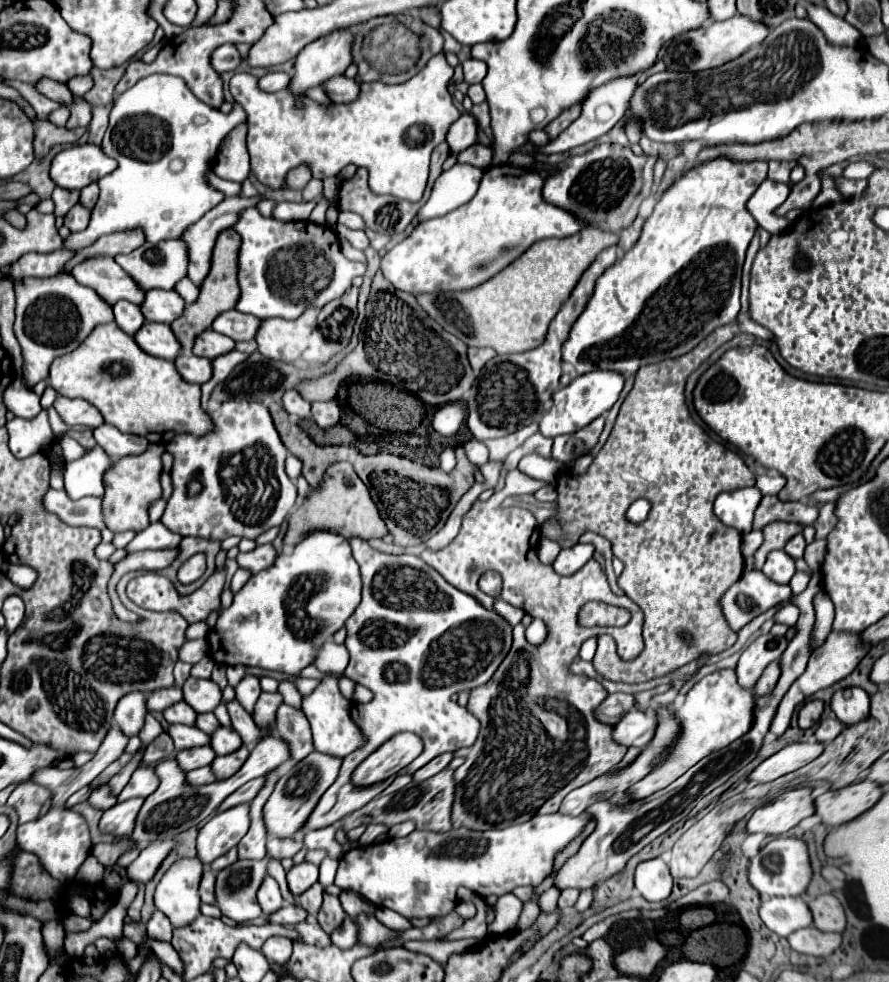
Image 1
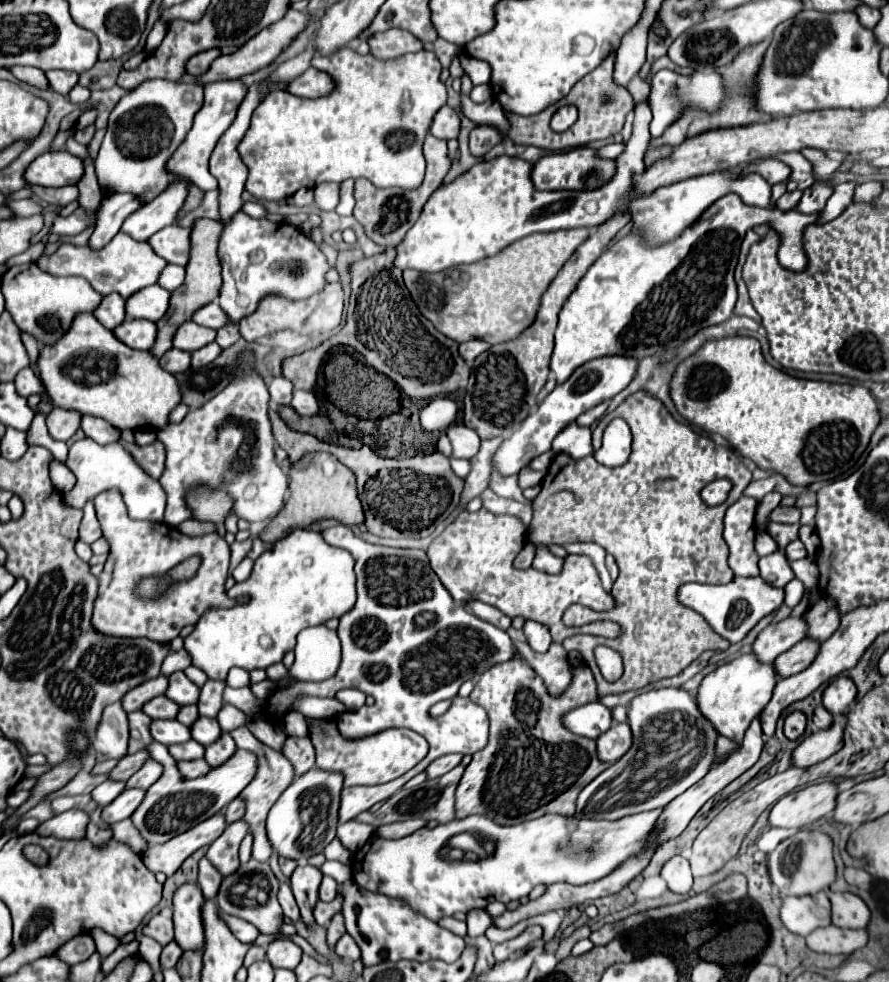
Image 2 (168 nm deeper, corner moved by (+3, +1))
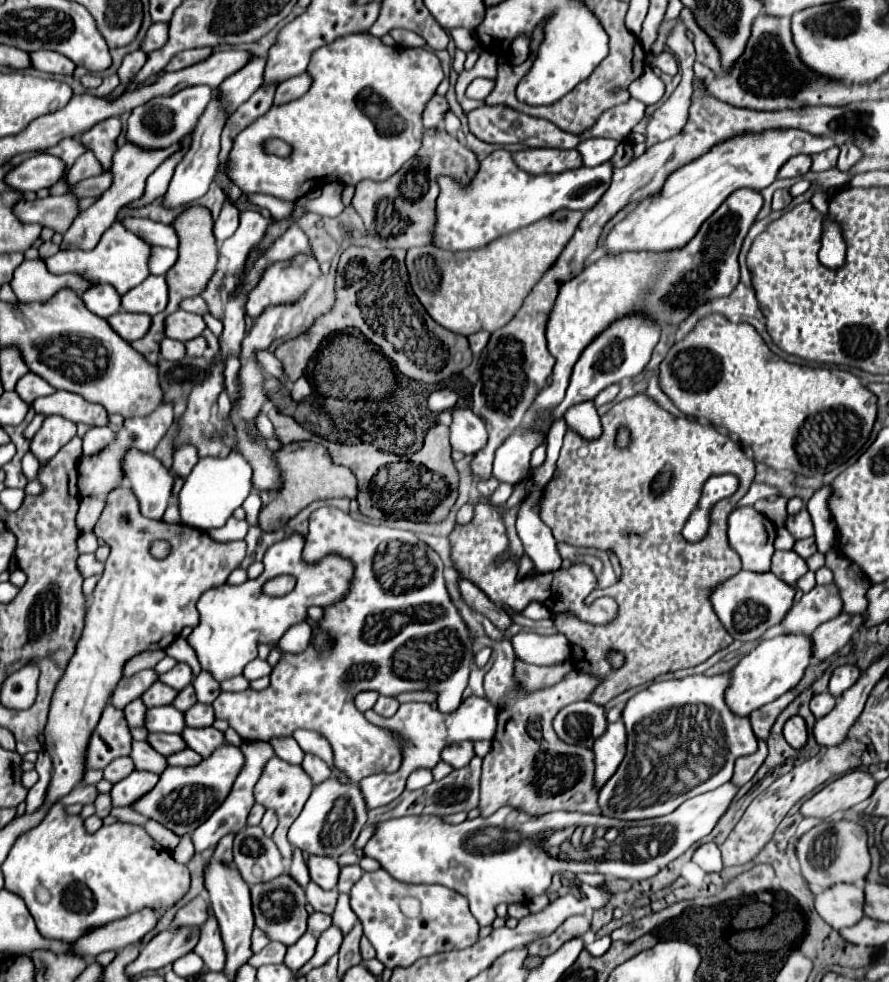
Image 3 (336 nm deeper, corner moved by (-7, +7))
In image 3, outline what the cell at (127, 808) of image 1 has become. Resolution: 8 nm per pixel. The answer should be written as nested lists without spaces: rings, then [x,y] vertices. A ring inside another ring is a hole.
[[[133,770],[127,778],[113,784],[113,790],[111,790],[113,806],[131,806],[137,798],[147,794],[157,784],[157,780],[159,776],[153,772]]]

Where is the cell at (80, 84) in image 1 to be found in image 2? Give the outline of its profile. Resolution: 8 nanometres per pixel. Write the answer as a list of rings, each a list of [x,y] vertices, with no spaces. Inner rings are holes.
[[[51,70],[51,72],[47,72],[47,80],[55,92],[67,96],[71,92],[71,88],[79,82],[79,76],[75,72],[67,72],[67,70]]]

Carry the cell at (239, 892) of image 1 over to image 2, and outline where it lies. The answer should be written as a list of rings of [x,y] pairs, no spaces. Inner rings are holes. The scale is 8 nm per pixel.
[[[249,860],[237,872],[223,878],[215,902],[217,902],[221,912],[233,914],[241,920],[247,920],[265,934],[277,934],[279,926],[283,924],[283,912],[281,912],[279,902],[277,902],[277,890],[279,890],[279,880],[271,872],[269,864]]]

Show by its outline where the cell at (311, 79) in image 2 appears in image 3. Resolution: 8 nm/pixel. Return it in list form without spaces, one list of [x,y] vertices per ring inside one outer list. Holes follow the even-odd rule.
[[[301,74],[297,78],[291,78],[291,80],[285,80],[277,86],[275,90],[275,96],[273,96],[273,106],[279,106],[279,104],[287,104],[289,100],[297,100],[301,98],[311,86],[311,78],[307,74]]]

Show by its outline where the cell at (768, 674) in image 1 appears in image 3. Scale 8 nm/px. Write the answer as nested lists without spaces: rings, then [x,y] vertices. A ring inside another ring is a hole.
[[[841,612],[839,616],[831,618],[829,622],[821,624],[813,634],[813,660],[821,662],[833,654],[837,654],[839,650],[843,650],[853,634],[863,628],[865,624],[865,614],[847,614]]]

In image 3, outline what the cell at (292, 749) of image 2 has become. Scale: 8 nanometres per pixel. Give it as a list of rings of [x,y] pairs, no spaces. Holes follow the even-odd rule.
[[[305,754],[305,760],[303,760],[301,766],[311,776],[313,784],[321,784],[321,782],[325,782],[331,776],[331,770],[325,766],[325,762],[321,762],[319,758],[313,758],[311,754]]]

